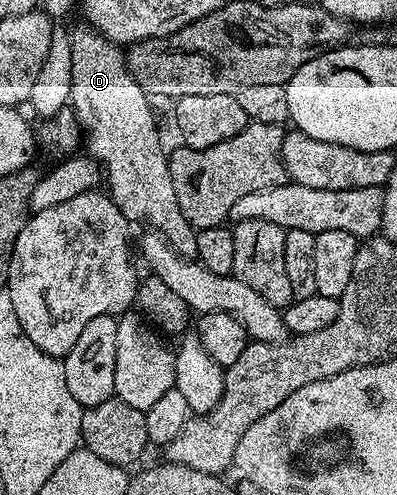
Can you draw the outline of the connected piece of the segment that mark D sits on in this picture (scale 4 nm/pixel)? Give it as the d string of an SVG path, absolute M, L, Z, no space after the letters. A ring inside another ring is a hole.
M87 24L73 29L71 37L73 84L70 104L76 121L87 135L87 153L106 175L112 201L122 211L137 210L148 221L147 225L160 231L179 254L195 255L197 230L186 216L182 216L182 208L178 208L174 180L170 180L168 154L160 143L160 130L148 107L149 95L132 79L125 51Z

